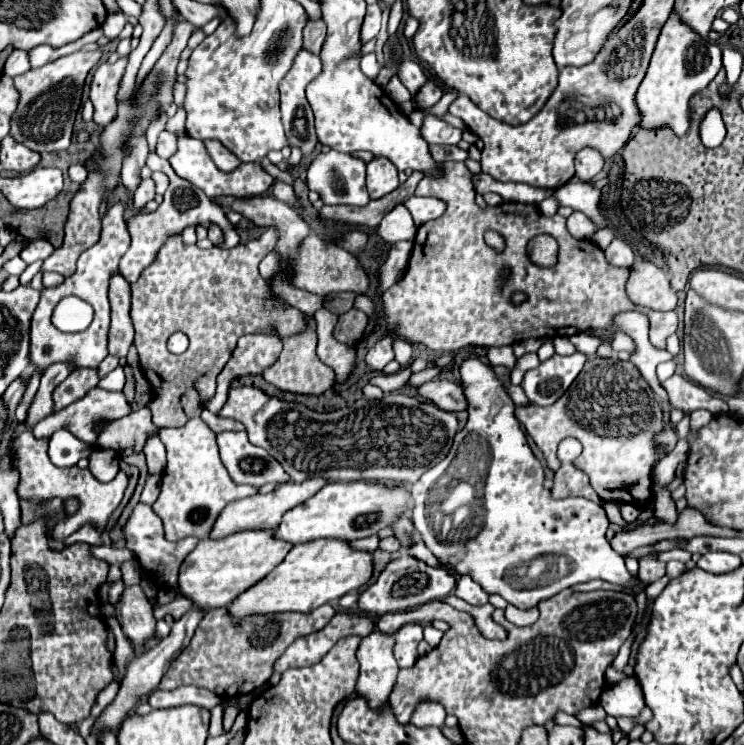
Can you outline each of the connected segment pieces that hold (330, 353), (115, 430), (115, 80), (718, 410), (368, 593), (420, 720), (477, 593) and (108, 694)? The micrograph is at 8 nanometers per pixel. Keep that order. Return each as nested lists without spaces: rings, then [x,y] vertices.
[[[319,308],[315,312],[315,318],[317,318],[318,336],[317,356],[337,374],[337,382],[343,382],[353,370],[355,350],[345,350],[345,344],[333,338],[333,328],[339,320],[337,314],[329,312],[327,308]]]
[[[145,408],[119,420],[103,420],[97,428],[99,436],[95,446],[113,448],[121,458],[143,452],[145,442],[159,432],[159,428],[151,422],[151,412]]]
[[[121,58],[115,64],[103,62],[97,66],[97,70],[93,74],[89,98],[91,98],[93,108],[95,108],[93,122],[97,126],[107,126],[117,118],[115,94],[119,88],[119,80],[125,72],[125,64],[127,64],[127,58]]]
[[[673,374],[669,380],[663,382],[663,388],[669,394],[671,406],[681,410],[683,414],[689,414],[697,408],[707,408],[709,412],[717,414],[725,414],[727,402],[723,398],[713,396],[707,388],[701,388],[697,382],[681,376],[681,374]]]
[[[401,556],[397,560],[391,560],[375,584],[371,584],[367,590],[359,592],[359,610],[369,616],[383,616],[387,612],[405,612],[419,608],[431,600],[445,598],[455,588],[455,574],[447,568],[433,568],[413,556]]]
[[[421,702],[421,706],[415,710],[411,722],[415,726],[441,726],[444,725],[447,713],[445,708],[437,702]]]
[[[463,574],[463,576],[459,578],[457,588],[455,588],[455,596],[463,598],[465,602],[475,604],[475,606],[487,604],[487,600],[489,600],[489,594],[483,590],[483,586],[477,584],[469,574]]]
[[[119,678],[111,680],[109,686],[105,686],[105,690],[101,690],[101,694],[97,696],[97,702],[91,708],[91,716],[97,718],[101,714],[101,710],[105,710],[105,706],[113,700],[113,694],[117,694],[117,686],[119,686]]]

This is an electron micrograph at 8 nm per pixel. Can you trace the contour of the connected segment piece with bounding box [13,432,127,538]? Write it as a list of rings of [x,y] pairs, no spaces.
[[[31,432],[19,434],[17,440],[13,442],[13,450],[17,454],[17,466],[19,466],[19,474],[21,474],[17,494],[21,498],[29,498],[29,500],[35,500],[35,502],[49,500],[49,498],[55,498],[55,496],[59,496],[59,498],[69,498],[69,496],[81,498],[81,510],[73,518],[61,520],[51,530],[51,534],[55,538],[67,538],[73,532],[77,532],[79,528],[83,528],[85,524],[91,524],[99,534],[103,534],[107,530],[111,514],[117,510],[117,506],[119,506],[119,502],[123,498],[123,492],[127,488],[127,474],[119,472],[113,482],[103,484],[97,478],[93,478],[93,474],[89,470],[81,470],[77,466],[57,468],[55,464],[51,464],[49,456],[47,456],[47,444],[49,444],[47,438],[39,440]]]

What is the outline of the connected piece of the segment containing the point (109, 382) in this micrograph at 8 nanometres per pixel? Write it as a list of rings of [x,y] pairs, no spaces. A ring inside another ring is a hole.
[[[118,365],[115,370],[100,380],[98,386],[106,390],[123,390],[125,380],[124,369]]]

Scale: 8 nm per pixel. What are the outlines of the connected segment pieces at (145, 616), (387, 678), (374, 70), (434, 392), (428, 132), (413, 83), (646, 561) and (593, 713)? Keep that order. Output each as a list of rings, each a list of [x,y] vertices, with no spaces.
[[[125,586],[117,606],[117,620],[127,634],[127,638],[133,642],[135,650],[141,652],[141,646],[147,638],[151,638],[155,630],[155,618],[153,618],[153,606],[145,598],[141,586]]]
[[[371,632],[361,638],[357,658],[361,662],[361,674],[355,692],[365,696],[369,706],[381,708],[393,690],[399,670],[393,658],[393,636]]]
[[[371,52],[371,54],[365,54],[365,56],[361,58],[361,72],[363,72],[365,76],[369,76],[369,78],[375,80],[380,71],[381,68],[379,68],[377,58],[375,58],[373,52]]]
[[[435,378],[431,382],[425,382],[423,386],[417,388],[417,394],[447,412],[465,410],[465,398],[461,394],[461,386],[457,386],[451,380]]]
[[[427,116],[421,128],[421,134],[429,144],[457,144],[463,132],[459,128],[445,124],[435,116]]]
[[[403,60],[399,64],[397,76],[409,88],[411,94],[415,94],[417,88],[421,88],[421,84],[425,84],[425,80],[427,80],[425,74],[423,74],[423,70],[419,68],[419,64],[417,62],[411,62],[411,60]]]
[[[652,553],[638,559],[639,577],[642,581],[654,582],[666,574],[666,564],[658,560],[658,553]]]
[[[600,704],[585,708],[576,715],[583,725],[591,725],[594,722],[603,721],[606,716],[607,714]]]

